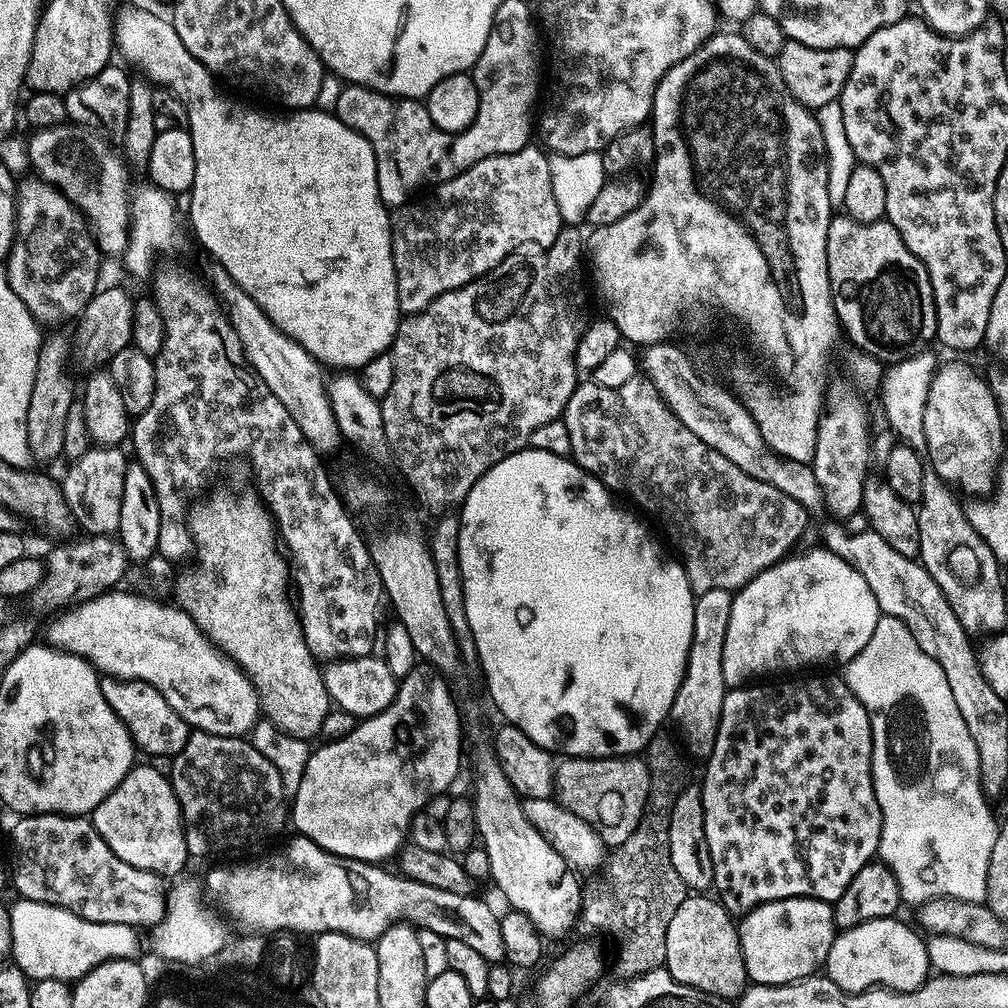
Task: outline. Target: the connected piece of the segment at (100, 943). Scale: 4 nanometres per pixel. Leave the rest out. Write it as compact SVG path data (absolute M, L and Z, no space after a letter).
M23 898L17 901L17 904L12 904L10 908L13 935L10 956L15 967L19 968L29 981L54 978L75 982L102 962L131 960L137 955L135 952L138 932L128 924L90 922L65 908Z

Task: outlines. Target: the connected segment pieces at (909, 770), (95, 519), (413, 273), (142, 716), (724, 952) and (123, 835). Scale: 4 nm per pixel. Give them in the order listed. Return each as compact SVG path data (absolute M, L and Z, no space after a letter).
M881 615L878 626L874 626L874 634L870 634L870 642L862 646L862 650L849 660L846 665L846 679L850 690L862 702L872 727L872 781L878 798L878 806L882 810L882 834L880 835L879 859L898 878L900 899L905 905L919 906L928 900L965 900L975 904L983 904L988 899L988 867L990 866L990 850L994 850L994 838L998 827L998 816L992 813L989 797L980 785L980 763L978 750L974 746L974 738L970 738L970 730L966 730L966 722L962 722L962 713L954 702L954 694L950 694L950 686L946 683L946 674L942 674L942 666L934 662L914 642L908 627L898 618Z
M93 446L82 458L67 465L68 473L62 479L64 503L67 511L93 536L112 536L119 533L122 518L122 482L130 463L116 446Z
M537 148L482 158L453 180L435 185L429 196L421 195L391 213L401 313L421 312L434 298L494 270L512 253L528 246L524 244L536 244L532 246L543 250L558 238L562 221L554 199L550 162Z
M101 675L100 685L102 698L106 698L110 710L118 714L118 718L130 734L132 743L143 755L145 752L148 756L171 758L177 756L182 746L186 746L190 731L188 723L176 713L170 702L166 702L166 698L162 698L162 694L158 694L158 690L154 690L154 686L150 686L150 682Z
M690 894L684 899L682 906L678 906L674 918L670 918L670 930L666 930L664 963L667 972L680 984L696 988L707 995L720 996L721 999L732 1002L743 996L750 984L740 945L740 933L733 913L725 910L719 899L709 896L708 894Z
M137 763L130 769L119 786L90 813L90 819L106 846L110 846L122 862L130 862L130 866L138 866L138 870L153 872L161 878L176 878L181 875L184 863L189 863L184 821L180 819L171 779L148 764Z

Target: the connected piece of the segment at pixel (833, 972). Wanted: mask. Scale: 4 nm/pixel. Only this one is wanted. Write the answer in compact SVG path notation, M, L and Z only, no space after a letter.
M887 916L837 931L828 955L827 979L833 980L849 994L874 988L886 988L889 992L913 992L915 988L922 987L924 981L929 979L930 965L925 937L920 937L921 933L913 928L903 924L900 918Z

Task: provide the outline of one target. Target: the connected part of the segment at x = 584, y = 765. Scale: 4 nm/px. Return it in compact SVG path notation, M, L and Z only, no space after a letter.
M639 755L603 756L597 760L569 756L556 765L555 799L570 814L578 814L578 818L586 821L600 836L600 841L612 850L619 849L634 834L648 805L649 794L648 761Z

